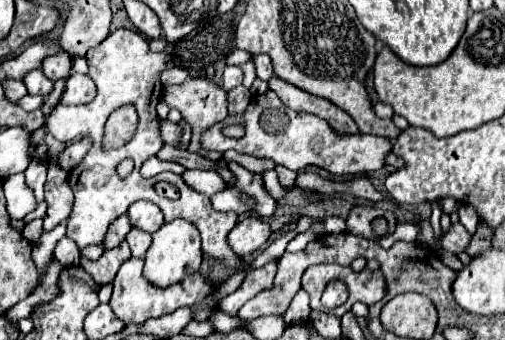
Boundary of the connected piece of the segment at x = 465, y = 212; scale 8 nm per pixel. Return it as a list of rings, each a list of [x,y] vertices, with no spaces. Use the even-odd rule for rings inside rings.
[[[460,205],[458,215],[460,215],[460,223],[466,227],[468,233],[474,233],[478,229],[478,215],[472,209],[472,205]]]

